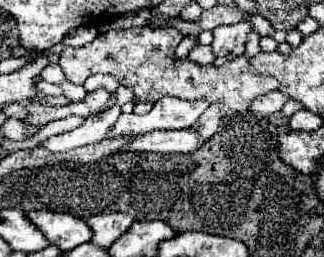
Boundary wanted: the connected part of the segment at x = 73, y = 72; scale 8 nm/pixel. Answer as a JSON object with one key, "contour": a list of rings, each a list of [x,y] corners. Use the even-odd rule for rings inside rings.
{"contour":[[[136,27],[136,29],[122,29],[122,31],[108,31],[96,37],[92,43],[84,47],[66,47],[60,53],[58,65],[66,73],[66,77],[76,83],[84,85],[90,75],[106,73],[120,79],[120,85],[132,89],[134,101],[158,101],[164,95],[172,95],[178,99],[202,99],[208,103],[220,103],[220,115],[234,115],[248,109],[250,101],[262,97],[278,87],[276,79],[268,79],[262,75],[254,75],[248,67],[248,55],[240,55],[222,67],[214,65],[198,65],[188,59],[174,61],[174,44],[179,44],[184,36],[176,29],[150,29],[150,27]]]}

